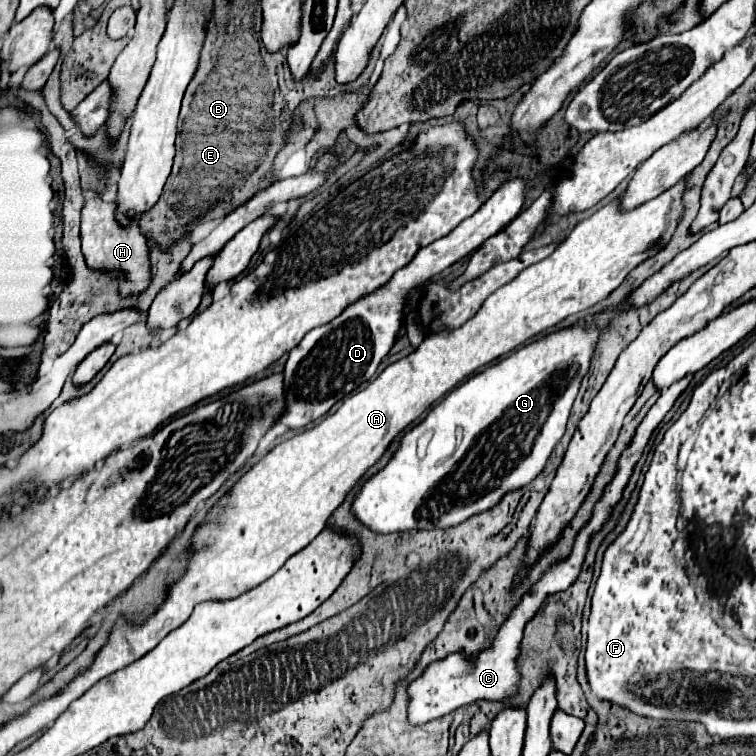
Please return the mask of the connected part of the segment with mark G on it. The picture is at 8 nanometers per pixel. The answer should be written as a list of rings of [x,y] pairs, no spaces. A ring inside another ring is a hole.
[[[607,312],[587,318],[585,324],[565,328],[533,342],[457,386],[427,414],[423,422],[403,436],[401,446],[389,464],[365,482],[361,492],[355,496],[353,514],[367,528],[381,534],[413,528],[447,528],[493,508],[503,494],[529,484],[543,470],[551,450],[565,432],[579,384],[591,364],[593,346],[607,322]],[[449,438],[455,442],[453,448],[449,448]]]

